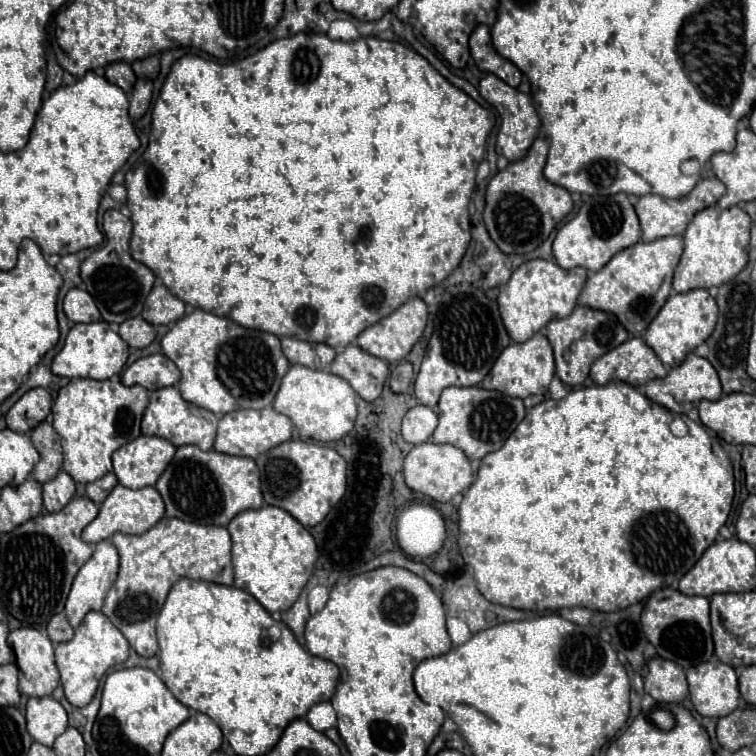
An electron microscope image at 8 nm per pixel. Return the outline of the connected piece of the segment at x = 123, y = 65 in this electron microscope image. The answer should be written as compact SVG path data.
M113 62L105 68L105 78L113 84L117 84L119 88L123 88L125 94L131 94L133 86L135 86L135 74L131 70L131 66L127 62Z

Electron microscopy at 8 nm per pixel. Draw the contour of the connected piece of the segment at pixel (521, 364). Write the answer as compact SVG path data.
M537 332L533 338L529 338L527 342L511 342L501 356L495 360L493 368L491 368L491 380L489 388L499 390L507 396L515 396L515 398L527 398L533 394L547 394L549 390L549 382L555 374L555 360L553 360L553 350L549 340L545 338L545 334Z

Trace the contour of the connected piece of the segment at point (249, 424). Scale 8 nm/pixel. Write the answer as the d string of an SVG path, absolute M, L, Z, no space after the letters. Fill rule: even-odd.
M271 406L263 410L235 410L225 414L219 420L217 426L217 440L215 440L215 450L231 456L249 456L257 458L259 454L271 450L273 446L287 442L291 438L293 424L287 416L275 412Z

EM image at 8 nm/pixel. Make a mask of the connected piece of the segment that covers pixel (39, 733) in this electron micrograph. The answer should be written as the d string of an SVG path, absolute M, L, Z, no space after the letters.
M51 696L29 698L25 718L29 734L43 746L53 746L55 738L67 728L67 712Z

